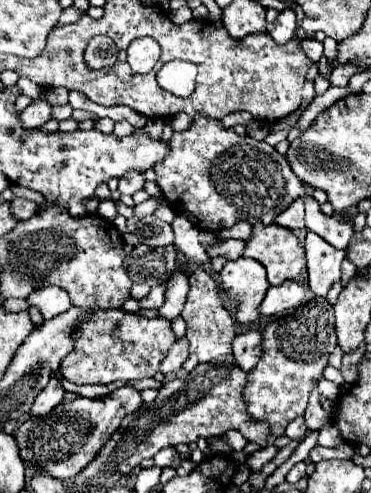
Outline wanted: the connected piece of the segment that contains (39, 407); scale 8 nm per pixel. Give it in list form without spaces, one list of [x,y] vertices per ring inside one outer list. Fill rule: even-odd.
[[[50,378],[48,386],[36,396],[34,404],[32,404],[32,410],[30,410],[30,416],[36,416],[36,418],[44,418],[46,414],[50,414],[50,410],[54,406],[58,406],[64,398],[64,388],[58,380]]]

